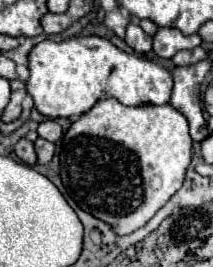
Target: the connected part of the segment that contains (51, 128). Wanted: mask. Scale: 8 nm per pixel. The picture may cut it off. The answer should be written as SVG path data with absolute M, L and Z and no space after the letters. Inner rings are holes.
M48 119L48 121L42 121L42 123L38 125L38 135L40 135L42 139L54 143L54 141L58 141L58 139L62 137L62 129L60 129L60 125L58 125L56 121Z

